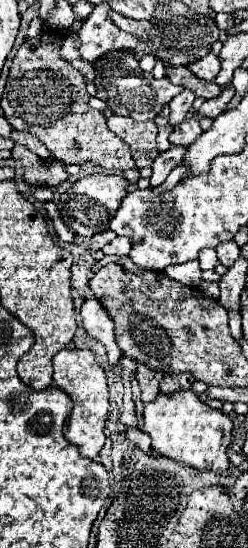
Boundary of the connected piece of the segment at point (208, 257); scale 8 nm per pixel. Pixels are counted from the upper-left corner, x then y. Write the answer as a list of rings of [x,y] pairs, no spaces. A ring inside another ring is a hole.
[[[201,249],[201,253],[199,253],[199,265],[201,265],[203,271],[207,271],[207,269],[215,269],[215,267],[219,265],[215,249]]]

